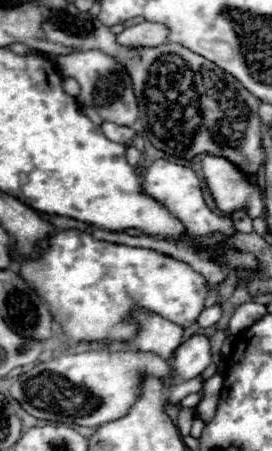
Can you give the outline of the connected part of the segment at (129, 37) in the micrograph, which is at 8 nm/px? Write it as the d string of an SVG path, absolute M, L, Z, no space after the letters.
M140 22L136 26L126 28L122 34L118 34L118 42L126 44L130 48L134 46L158 46L168 40L170 30L158 22Z

